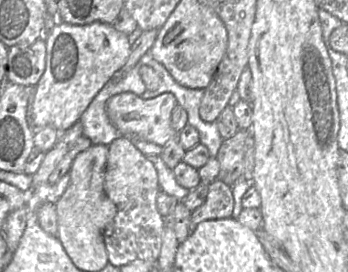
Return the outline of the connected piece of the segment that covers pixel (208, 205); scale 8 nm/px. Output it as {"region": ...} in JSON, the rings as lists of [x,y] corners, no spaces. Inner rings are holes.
{"region":[[[221,179],[210,182],[206,200],[191,214],[190,234],[202,221],[232,217],[233,208],[234,198],[231,186]]]}

